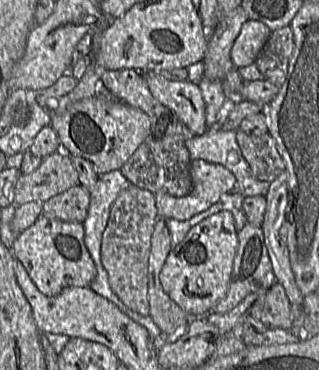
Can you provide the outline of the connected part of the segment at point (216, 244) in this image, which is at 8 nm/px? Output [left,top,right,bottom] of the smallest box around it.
[160,211,238,318]

